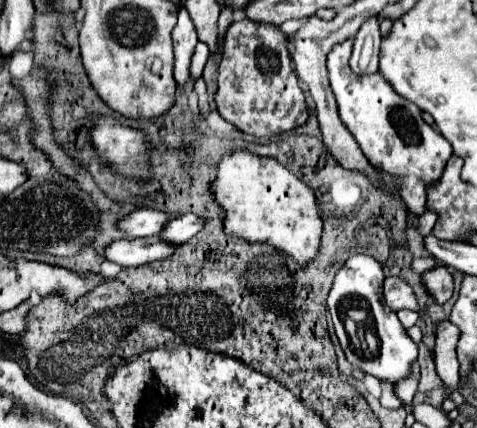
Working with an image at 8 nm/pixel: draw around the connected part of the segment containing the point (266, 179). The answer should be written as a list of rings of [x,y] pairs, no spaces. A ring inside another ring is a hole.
[[[235,152],[223,156],[217,168],[215,198],[225,210],[225,230],[251,242],[269,242],[271,246],[285,250],[299,264],[307,264],[315,258],[321,242],[323,220],[319,216],[317,200],[311,188],[307,188],[297,176],[293,176],[275,158],[261,158],[249,152]]]

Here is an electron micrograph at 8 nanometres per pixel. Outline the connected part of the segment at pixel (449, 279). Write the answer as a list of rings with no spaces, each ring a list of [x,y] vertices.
[[[437,266],[429,272],[425,272],[421,278],[423,278],[423,284],[427,286],[427,290],[431,292],[431,296],[439,304],[445,304],[453,296],[453,276],[449,274],[449,270],[445,266]]]

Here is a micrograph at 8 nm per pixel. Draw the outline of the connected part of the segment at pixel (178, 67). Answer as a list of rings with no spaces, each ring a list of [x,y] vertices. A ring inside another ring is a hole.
[[[179,6],[179,22],[173,30],[173,50],[175,50],[175,80],[179,86],[189,78],[189,64],[197,44],[197,32],[193,20],[185,6]]]

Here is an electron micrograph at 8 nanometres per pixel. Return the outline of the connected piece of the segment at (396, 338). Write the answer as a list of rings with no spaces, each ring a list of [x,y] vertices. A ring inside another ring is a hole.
[[[355,254],[351,256],[343,268],[339,268],[339,274],[333,280],[333,286],[329,290],[327,296],[327,310],[331,312],[333,324],[335,324],[335,332],[337,338],[341,342],[341,348],[347,356],[347,360],[351,364],[359,364],[359,368],[379,380],[389,380],[393,384],[397,384],[403,376],[409,374],[411,364],[417,360],[417,344],[407,336],[407,330],[401,326],[399,318],[395,312],[391,312],[391,308],[387,308],[387,304],[383,304],[383,266],[367,254]]]

